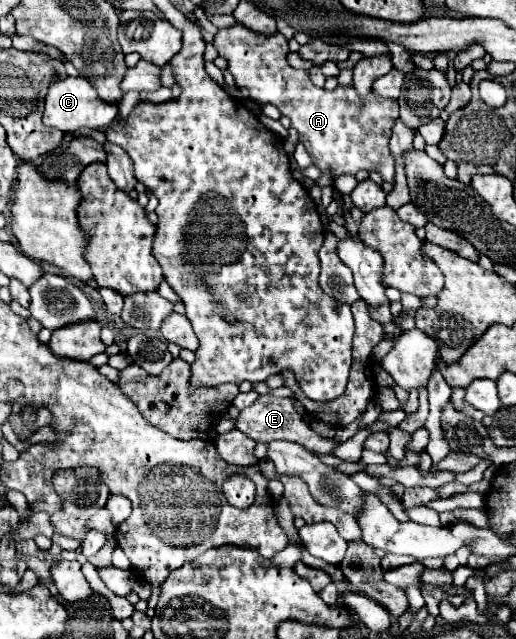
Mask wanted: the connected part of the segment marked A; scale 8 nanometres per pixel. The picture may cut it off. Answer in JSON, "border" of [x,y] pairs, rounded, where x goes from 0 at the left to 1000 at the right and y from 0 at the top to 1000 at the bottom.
{"border":[[[455,38],[444,44],[428,44],[417,53],[413,69],[424,88],[444,97],[444,110],[455,122],[459,138],[479,138],[486,156],[494,156],[498,163],[533,163],[541,175],[564,188],[564,197],[572,197],[572,203],[579,207],[579,219],[603,241],[607,254],[622,263],[622,269],[641,263],[641,279],[649,279],[657,272],[727,266],[750,285],[762,285],[766,279],[766,294],[758,304],[750,304],[754,326],[769,329],[793,316],[793,294],[781,269],[777,238],[800,232],[800,207],[797,200],[789,200],[789,194],[781,194],[777,185],[766,188],[773,182],[769,156],[742,156],[727,147],[719,150],[719,156],[707,156],[688,144],[684,135],[653,135],[649,141],[610,135],[595,110],[572,110],[560,103],[556,59],[545,50],[510,56],[486,50],[483,44],[471,44],[471,38]]]}

